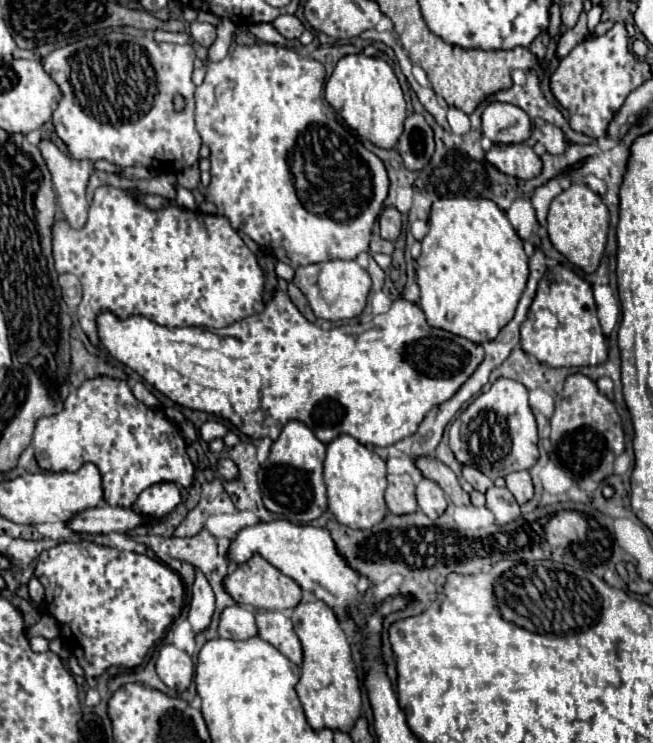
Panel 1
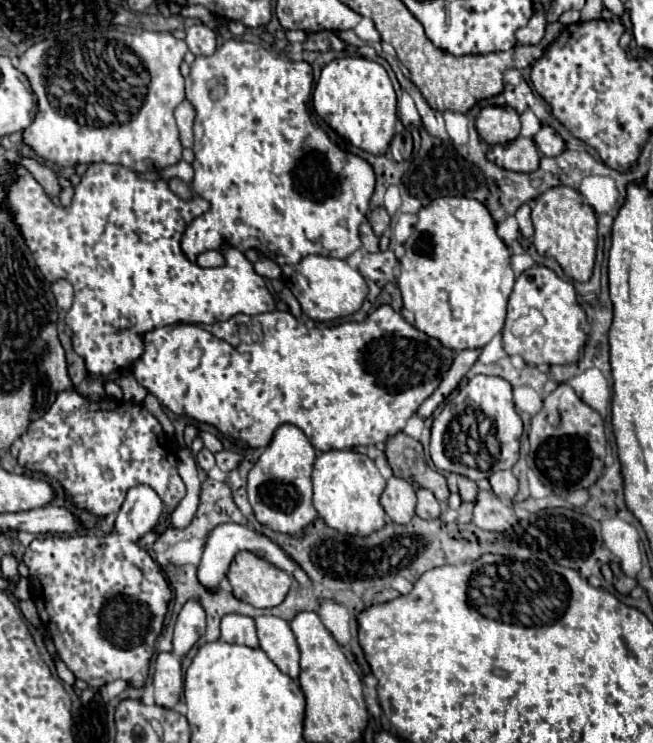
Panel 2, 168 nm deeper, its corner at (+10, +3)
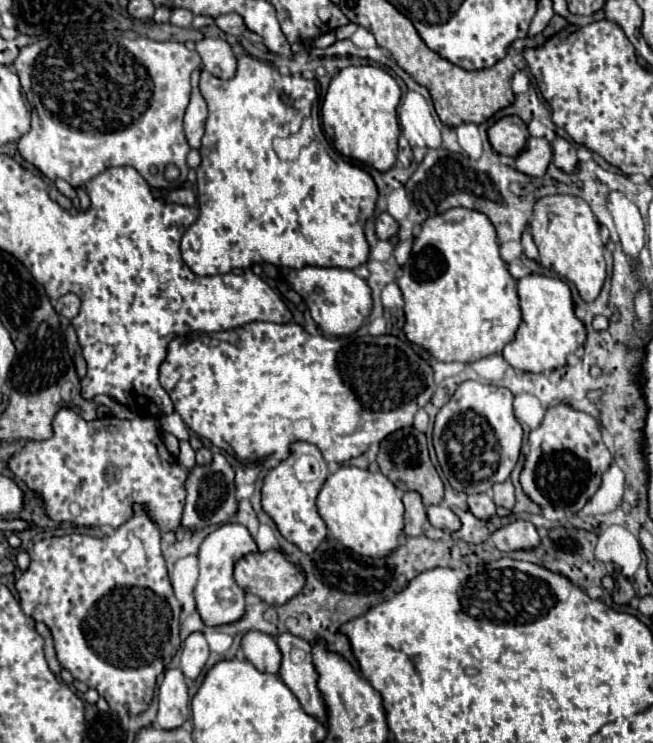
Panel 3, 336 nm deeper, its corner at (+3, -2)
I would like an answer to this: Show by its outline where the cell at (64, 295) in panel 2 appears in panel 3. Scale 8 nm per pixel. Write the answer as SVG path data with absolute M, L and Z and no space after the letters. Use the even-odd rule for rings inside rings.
M65 294L65 296L61 296L61 298L57 300L55 310L57 310L57 314L61 314L61 316L65 316L65 318L71 320L71 318L77 316L79 306L81 306L81 300L79 300L75 294Z

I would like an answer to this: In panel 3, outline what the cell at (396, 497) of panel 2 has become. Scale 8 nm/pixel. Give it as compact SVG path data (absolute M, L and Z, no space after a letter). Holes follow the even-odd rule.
M405 492L403 494L403 504L405 504L405 534L407 536L419 536L421 534L421 528L423 528L423 522L427 520L427 514L425 514L425 506L419 498L419 492Z

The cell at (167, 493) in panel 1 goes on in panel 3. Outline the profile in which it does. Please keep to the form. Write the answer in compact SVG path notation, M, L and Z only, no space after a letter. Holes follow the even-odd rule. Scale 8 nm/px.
M135 506L133 516L117 528L115 536L93 538L69 534L61 538L39 540L31 550L29 570L15 582L15 590L21 598L21 608L27 616L41 620L53 634L59 664L67 668L73 678L95 688L103 696L109 708L117 714L139 714L149 708L157 676L165 670L165 664L175 656L179 648L179 620L181 606L173 596L167 576L165 560L161 556L161 530L151 520L145 506ZM127 536L135 536L143 544L145 564L137 568L115 566L119 560L115 554L129 548Z

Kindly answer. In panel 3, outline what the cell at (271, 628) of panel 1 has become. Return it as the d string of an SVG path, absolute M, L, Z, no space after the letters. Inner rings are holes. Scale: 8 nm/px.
M291 632L275 636L281 652L279 676L289 686L289 690L299 698L303 710L317 720L325 722L325 706L317 690L317 672L311 662L311 644Z

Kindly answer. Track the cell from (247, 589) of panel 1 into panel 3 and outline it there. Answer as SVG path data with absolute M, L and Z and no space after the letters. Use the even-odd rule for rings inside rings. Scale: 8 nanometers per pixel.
M267 550L267 552L255 552L255 554L243 556L235 564L235 582L245 592L251 592L251 594L259 596L263 602L281 606L281 604L289 602L295 594L301 592L301 588L305 584L305 574L303 574L303 570L299 566L295 566L295 564L285 560L283 552Z

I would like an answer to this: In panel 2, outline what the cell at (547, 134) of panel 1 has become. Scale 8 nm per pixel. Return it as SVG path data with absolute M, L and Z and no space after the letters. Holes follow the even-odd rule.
M544 125L544 127L534 135L534 141L536 141L540 153L546 155L546 157L558 157L558 155L566 149L562 137L560 137L552 127L548 127L548 125Z

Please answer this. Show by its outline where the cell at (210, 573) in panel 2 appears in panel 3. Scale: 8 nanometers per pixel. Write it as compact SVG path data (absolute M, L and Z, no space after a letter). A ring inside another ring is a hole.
M223 524L213 530L199 548L199 580L195 586L195 602L197 612L201 614L203 622L209 626L231 624L239 620L245 612L245 592L239 592L239 586L233 580L233 566L245 554L259 552L253 536L243 524Z

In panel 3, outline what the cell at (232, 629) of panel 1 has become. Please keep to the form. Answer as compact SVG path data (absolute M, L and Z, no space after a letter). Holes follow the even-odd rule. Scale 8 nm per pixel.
M249 630L241 640L241 650L243 650L245 658L249 662L253 662L261 672L267 670L267 672L277 674L281 654L275 644L275 638L271 638L269 634L257 632L257 630Z

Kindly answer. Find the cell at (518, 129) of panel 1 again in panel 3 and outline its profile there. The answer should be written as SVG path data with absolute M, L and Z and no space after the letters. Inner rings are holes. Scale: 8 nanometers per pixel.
M505 116L487 130L487 136L495 152L515 158L523 150L529 132L527 124L519 116Z

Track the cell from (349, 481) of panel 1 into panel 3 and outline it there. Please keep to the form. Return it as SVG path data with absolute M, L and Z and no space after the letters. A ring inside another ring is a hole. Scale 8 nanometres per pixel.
M341 466L325 480L317 496L317 508L329 528L329 534L357 554L381 558L399 546L403 532L401 494L381 472Z

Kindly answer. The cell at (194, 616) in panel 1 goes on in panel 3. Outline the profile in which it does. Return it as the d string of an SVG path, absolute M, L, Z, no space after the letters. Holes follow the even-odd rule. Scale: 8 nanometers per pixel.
M201 632L189 634L181 652L181 672L189 680L195 680L201 674L207 658L209 658L209 644L205 636Z

